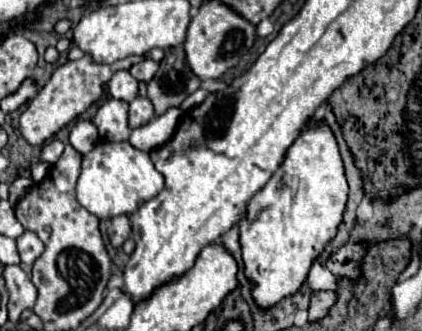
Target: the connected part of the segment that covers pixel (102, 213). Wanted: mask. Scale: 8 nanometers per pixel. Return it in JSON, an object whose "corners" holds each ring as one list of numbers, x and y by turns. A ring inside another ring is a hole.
{"corners":[[101,141,83,157,83,169,77,179,77,201,99,219,109,219,117,215,133,213,141,203,153,199,157,191,165,185,161,173,153,167,149,153,135,149,129,141,109,143]]}

